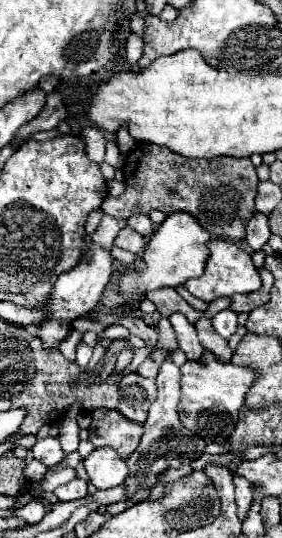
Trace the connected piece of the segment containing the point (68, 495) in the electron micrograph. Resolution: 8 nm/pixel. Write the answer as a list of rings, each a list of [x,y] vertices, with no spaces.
[[[75,477],[73,481],[57,487],[55,495],[57,495],[59,501],[77,501],[77,499],[81,499],[81,497],[87,495],[87,481]]]

